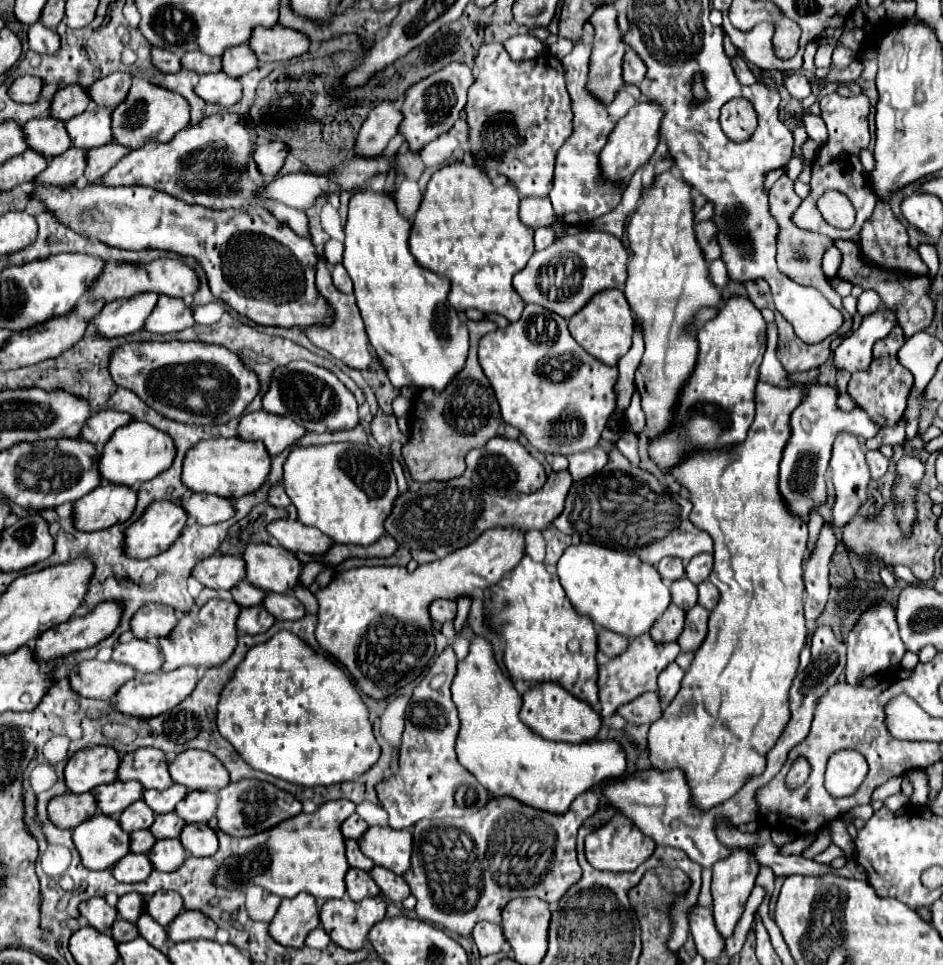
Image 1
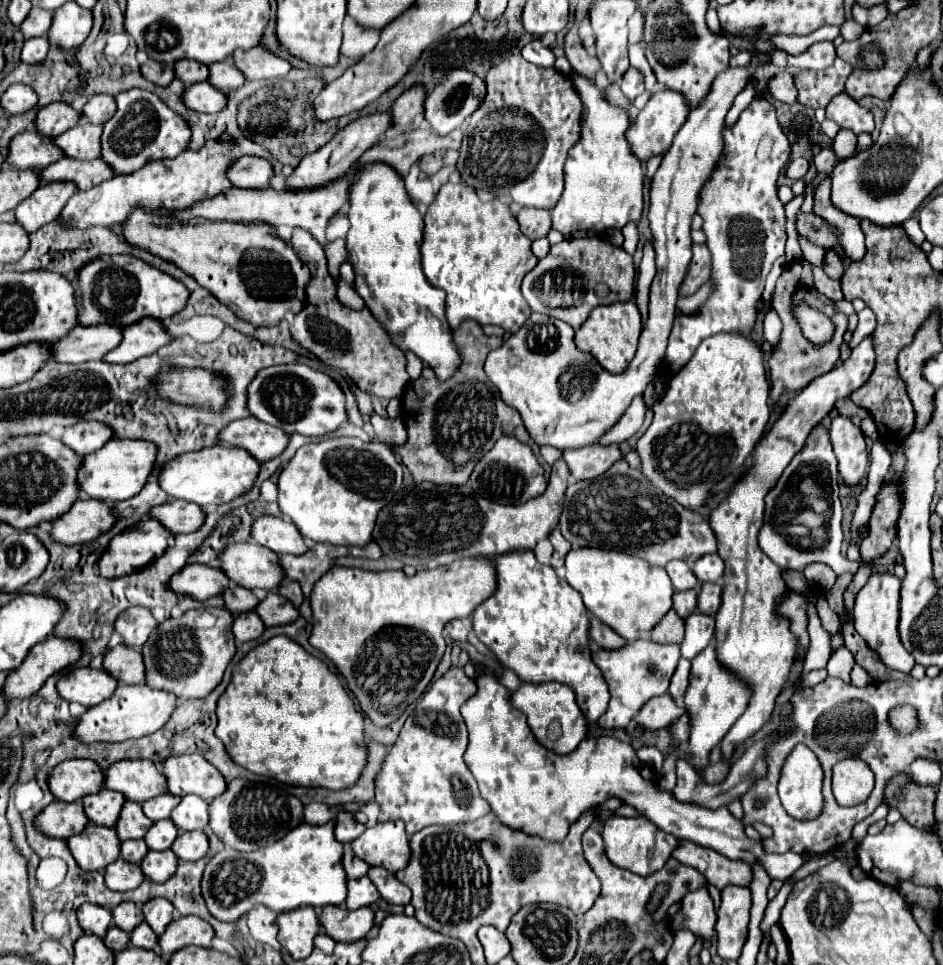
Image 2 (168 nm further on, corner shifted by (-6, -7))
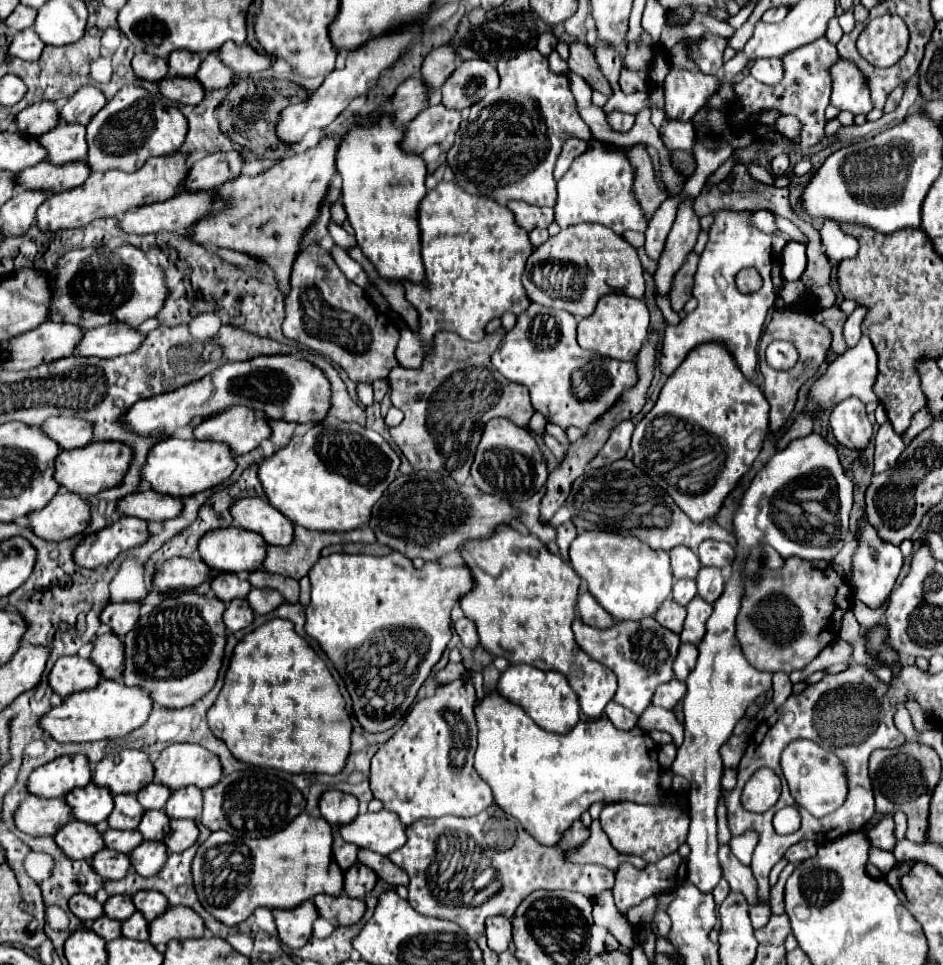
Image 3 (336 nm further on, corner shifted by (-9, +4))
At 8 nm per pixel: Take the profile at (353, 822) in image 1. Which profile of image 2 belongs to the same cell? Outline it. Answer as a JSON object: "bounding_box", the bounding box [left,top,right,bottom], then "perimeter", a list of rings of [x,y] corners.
{"bounding_box":[335,810,365,844],"perimeter":[[[339,810],[335,814],[335,838],[343,844],[351,842],[355,836],[359,836],[365,830],[365,824],[355,820],[355,814],[349,810]]]}

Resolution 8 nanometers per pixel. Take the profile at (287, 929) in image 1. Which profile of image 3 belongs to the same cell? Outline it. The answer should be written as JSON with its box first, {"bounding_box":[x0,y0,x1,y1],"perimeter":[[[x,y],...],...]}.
{"bounding_box":[274,901,318,949],"perimeter":[[[304,901],[294,909],[274,909],[274,921],[278,937],[290,949],[300,949],[312,937],[312,923],[318,919],[318,911],[312,901]]]}

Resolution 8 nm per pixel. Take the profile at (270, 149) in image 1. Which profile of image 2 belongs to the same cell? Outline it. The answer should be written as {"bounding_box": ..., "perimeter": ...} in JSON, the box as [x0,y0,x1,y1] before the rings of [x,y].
{"bounding_box":[227,156,273,188],"perimeter":[[[241,156],[229,164],[227,178],[237,188],[267,188],[273,178],[273,168],[263,158]]]}

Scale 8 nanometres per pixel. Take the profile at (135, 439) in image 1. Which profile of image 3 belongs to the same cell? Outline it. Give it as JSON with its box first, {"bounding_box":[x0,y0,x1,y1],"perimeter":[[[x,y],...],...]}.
{"bounding_box":[56,441,134,497],"perimeter":[[[94,441],[82,449],[70,449],[62,451],[56,457],[56,481],[66,487],[68,491],[74,491],[82,497],[96,495],[104,491],[106,487],[118,487],[122,483],[122,475],[126,475],[130,463],[134,459],[134,453],[126,447],[126,443],[118,441]]]}

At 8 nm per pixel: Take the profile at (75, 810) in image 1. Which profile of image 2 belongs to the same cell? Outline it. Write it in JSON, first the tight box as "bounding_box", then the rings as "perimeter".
{"bounding_box":[33,800,87,840],"perimeter":[[[55,800],[35,816],[33,824],[37,832],[41,832],[47,838],[67,840],[69,836],[83,832],[83,828],[87,826],[87,816],[83,814],[83,806],[79,806],[79,800],[77,802]]]}

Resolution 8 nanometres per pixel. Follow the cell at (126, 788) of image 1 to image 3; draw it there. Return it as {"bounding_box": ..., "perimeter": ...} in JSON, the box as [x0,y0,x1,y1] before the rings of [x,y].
{"bounding_box":[66,783,114,825],"perimeter":[[[90,783],[86,787],[78,787],[70,791],[66,795],[66,803],[72,807],[74,819],[98,825],[108,819],[114,807],[114,797],[104,787]]]}

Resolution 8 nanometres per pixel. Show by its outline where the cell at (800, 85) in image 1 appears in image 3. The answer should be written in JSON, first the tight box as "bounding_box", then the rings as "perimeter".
{"bounding_box":[750,59,782,85],"perimeter":[[[758,59],[750,69],[752,77],[766,85],[778,85],[782,81],[782,59]]]}

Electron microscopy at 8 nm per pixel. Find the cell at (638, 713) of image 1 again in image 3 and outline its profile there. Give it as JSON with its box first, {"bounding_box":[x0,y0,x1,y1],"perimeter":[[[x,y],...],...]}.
{"bounding_box":[652,679,686,709],"perimeter":[[[672,679],[670,683],[664,683],[654,691],[652,705],[658,705],[658,707],[664,707],[664,709],[674,709],[674,705],[684,695],[686,695],[686,685],[682,681],[678,681],[678,679]]]}

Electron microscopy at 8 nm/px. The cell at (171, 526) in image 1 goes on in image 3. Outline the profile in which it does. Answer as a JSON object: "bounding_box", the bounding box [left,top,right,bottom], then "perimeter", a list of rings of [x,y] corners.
{"bounding_box":[74,515,150,569],"perimeter":[[[124,515],[106,529],[86,535],[74,551],[74,561],[76,565],[88,569],[110,565],[120,553],[140,547],[148,537],[150,531],[144,519]]]}

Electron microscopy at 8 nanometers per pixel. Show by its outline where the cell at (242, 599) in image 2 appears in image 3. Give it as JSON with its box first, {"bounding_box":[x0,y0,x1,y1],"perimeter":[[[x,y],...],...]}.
{"bounding_box":[210,573,252,603],"perimeter":[[[218,573],[210,585],[212,585],[212,591],[216,593],[216,597],[224,603],[230,603],[230,599],[236,599],[236,597],[242,599],[252,589],[248,579],[244,575],[236,575],[236,573]]]}

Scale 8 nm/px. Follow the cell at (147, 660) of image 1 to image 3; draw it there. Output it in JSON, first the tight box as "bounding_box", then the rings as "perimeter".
{"bounding_box":[90,631,124,681],"perimeter":[[[112,631],[96,639],[90,659],[102,669],[102,675],[106,679],[114,679],[114,681],[122,679],[122,663],[124,663],[122,641]]]}

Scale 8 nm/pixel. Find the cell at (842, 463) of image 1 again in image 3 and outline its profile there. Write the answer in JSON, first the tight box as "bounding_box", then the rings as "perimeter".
{"bounding_box":[830,397,872,451],"perimeter":[[[850,397],[838,403],[830,413],[830,427],[836,441],[842,447],[864,451],[872,437],[872,423],[866,417],[864,403],[856,397]]]}

